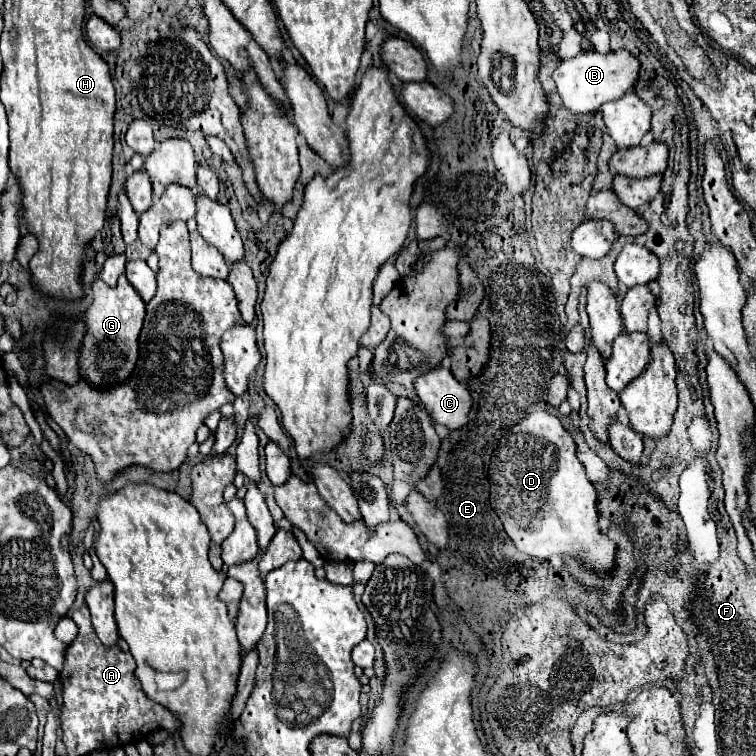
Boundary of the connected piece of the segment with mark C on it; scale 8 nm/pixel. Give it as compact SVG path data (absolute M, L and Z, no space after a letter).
M436 368L436 372L428 372L424 376L420 376L414 384L416 394L420 398L420 402L424 404L426 412L430 414L430 418L436 424L446 426L448 430L460 430L470 422L470 408L472 408L472 398L470 392L452 376L452 372L448 368Z

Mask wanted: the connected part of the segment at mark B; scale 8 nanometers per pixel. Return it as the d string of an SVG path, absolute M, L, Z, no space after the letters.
M582 50L572 60L562 60L552 78L558 86L564 106L572 114L586 114L586 112L598 112L604 102L624 96L624 92L628 92L636 84L638 74L640 74L640 62L626 50L610 50L608 54Z

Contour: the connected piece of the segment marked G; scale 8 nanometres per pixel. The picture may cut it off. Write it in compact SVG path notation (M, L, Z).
M120 276L118 286L110 288L106 282L94 282L94 302L86 312L88 334L82 344L80 354L80 376L94 386L112 386L124 382L138 360L138 334L144 320L144 300L140 294L128 284L126 276Z

